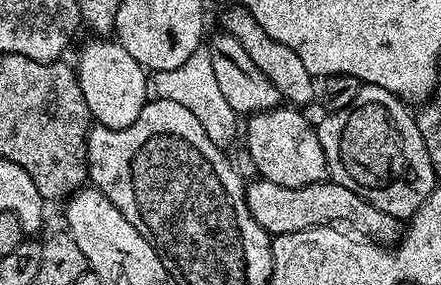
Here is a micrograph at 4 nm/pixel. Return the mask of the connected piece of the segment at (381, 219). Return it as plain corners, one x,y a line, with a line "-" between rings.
260,177
254,180
254,183
250,182
245,188
247,209
251,209
251,217
255,217
255,221
259,221
259,225
263,225
263,229
271,237
299,233
312,227
340,225
366,241
393,245
403,234
402,224
395,217
391,217
391,213
375,209
371,201
359,197
359,193
351,193
351,189
343,189
343,185
338,183
322,181
302,187
288,187
275,185
275,181
267,181

